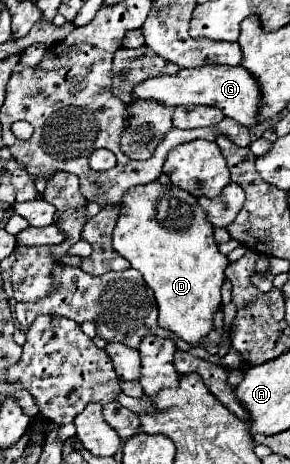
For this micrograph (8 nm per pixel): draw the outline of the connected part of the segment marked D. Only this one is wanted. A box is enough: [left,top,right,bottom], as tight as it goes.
[114,181,228,345]

